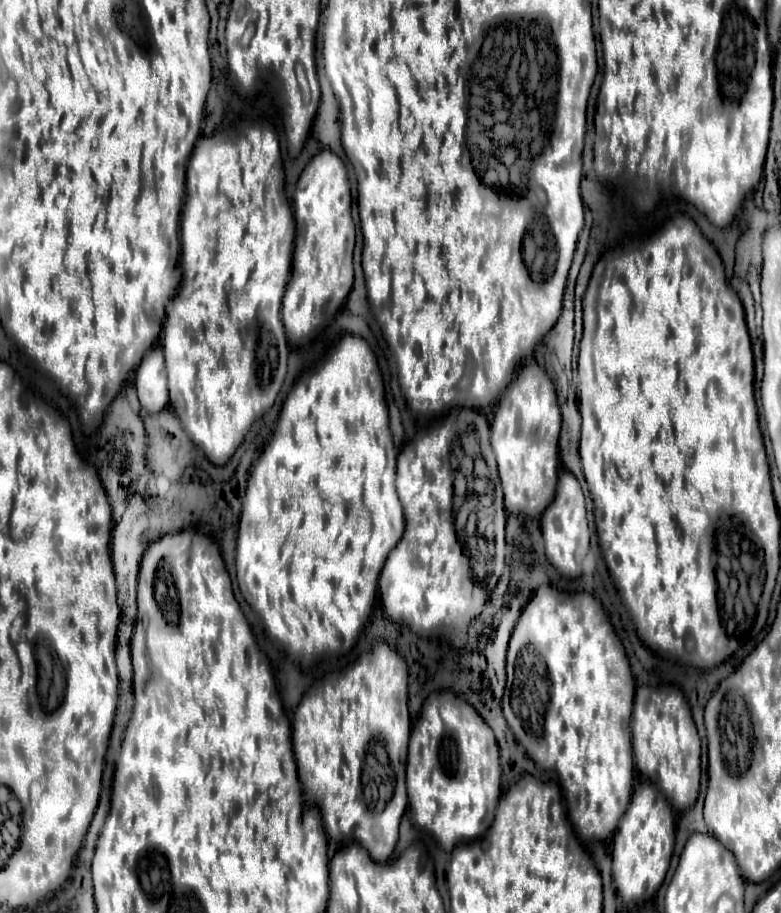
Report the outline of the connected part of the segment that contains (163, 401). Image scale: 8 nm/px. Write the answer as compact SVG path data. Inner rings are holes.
M159 347L151 349L151 353L147 353L145 359L141 361L135 375L135 389L143 413L155 415L167 407L169 403L167 373L165 373L163 351Z

